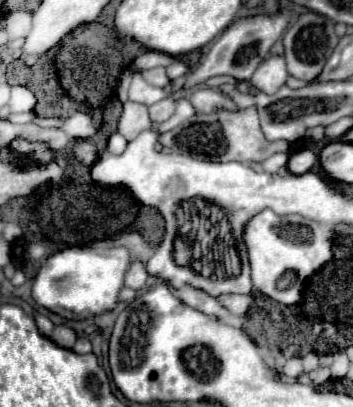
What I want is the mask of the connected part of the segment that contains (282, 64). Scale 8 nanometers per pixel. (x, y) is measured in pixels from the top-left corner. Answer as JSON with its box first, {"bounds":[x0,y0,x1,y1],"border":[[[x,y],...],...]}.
{"bounds":[252,56,288,94],"border":[[[270,56],[262,66],[252,76],[252,84],[264,92],[264,94],[274,94],[280,86],[286,84],[288,70],[286,70],[286,60],[282,56]]]}

